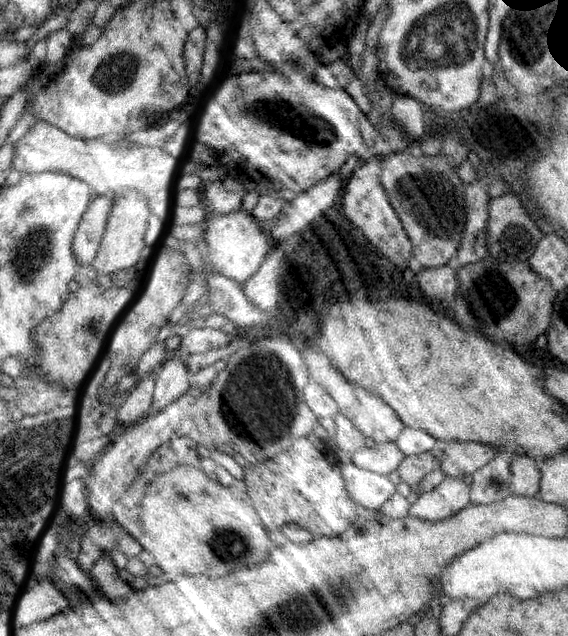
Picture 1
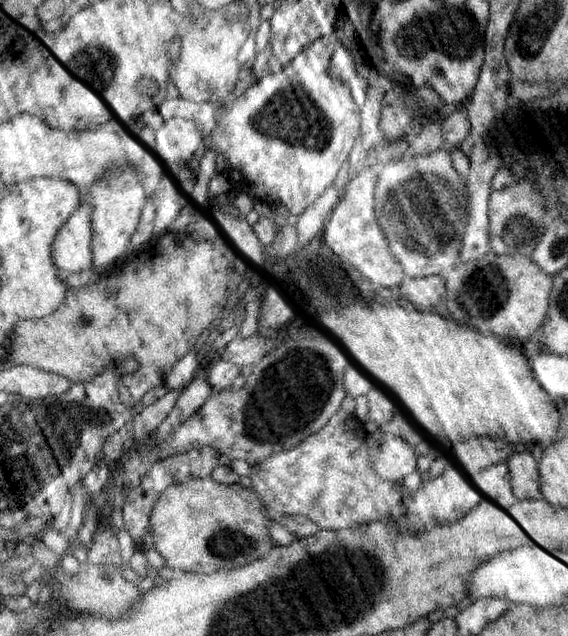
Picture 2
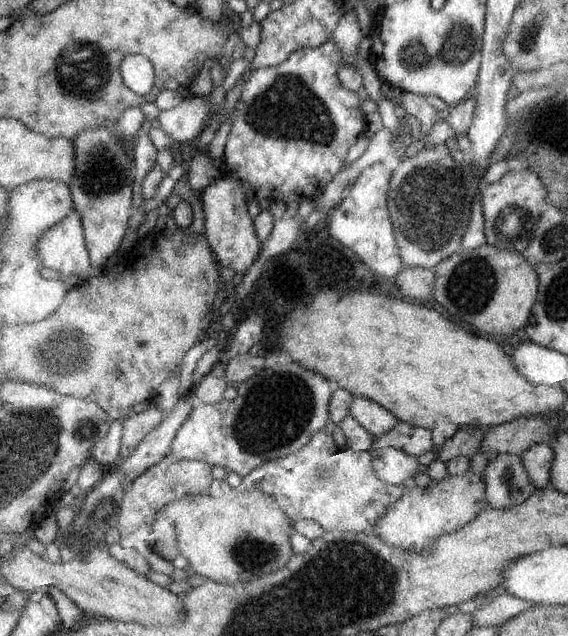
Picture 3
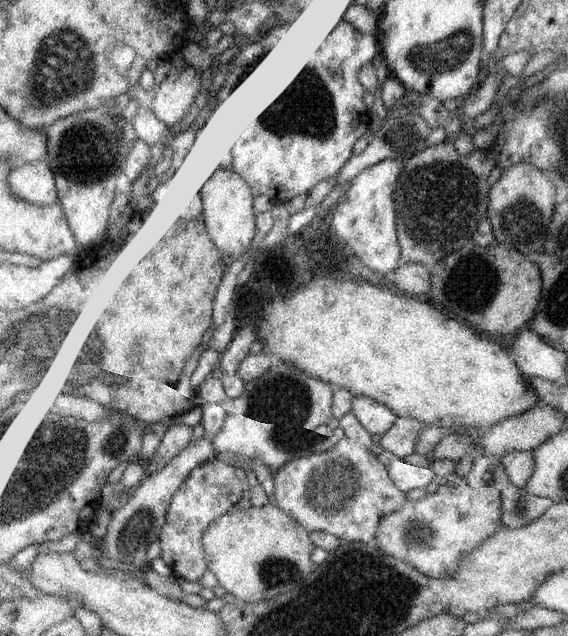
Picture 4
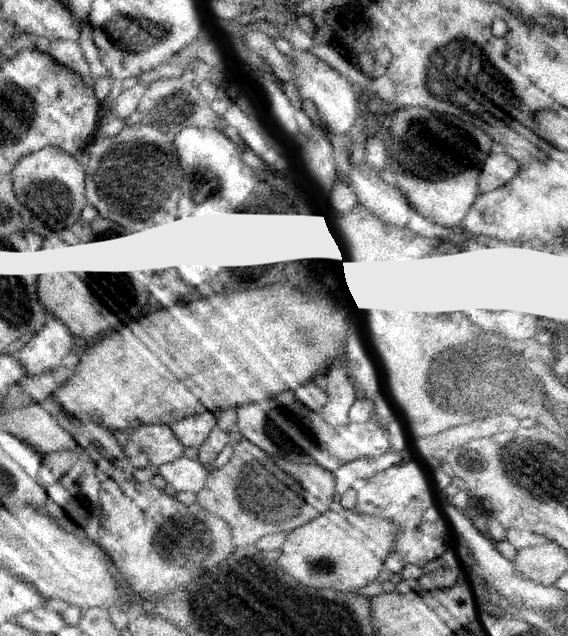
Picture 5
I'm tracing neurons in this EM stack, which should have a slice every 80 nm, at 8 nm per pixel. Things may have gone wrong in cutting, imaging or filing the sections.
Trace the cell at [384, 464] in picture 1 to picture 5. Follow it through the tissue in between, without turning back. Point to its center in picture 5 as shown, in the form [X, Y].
[162, 445]

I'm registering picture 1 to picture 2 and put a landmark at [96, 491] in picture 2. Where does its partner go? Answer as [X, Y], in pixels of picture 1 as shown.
[79, 495]

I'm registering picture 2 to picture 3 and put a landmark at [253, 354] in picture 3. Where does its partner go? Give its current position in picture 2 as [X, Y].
[268, 336]

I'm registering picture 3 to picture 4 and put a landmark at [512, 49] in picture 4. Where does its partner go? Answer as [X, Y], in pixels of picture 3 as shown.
[513, 54]

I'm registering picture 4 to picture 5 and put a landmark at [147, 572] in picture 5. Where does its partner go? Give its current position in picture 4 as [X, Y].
[449, 566]

